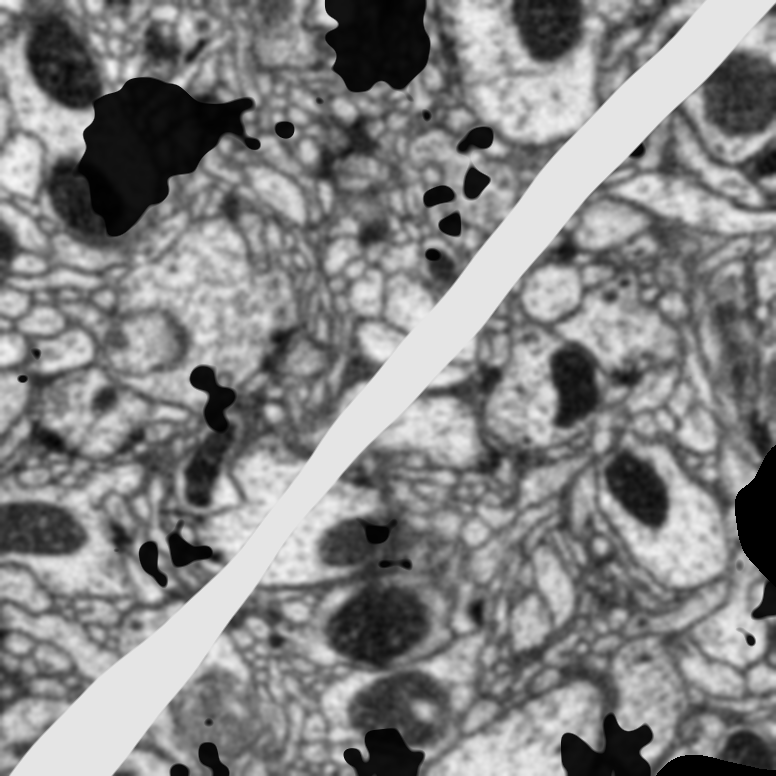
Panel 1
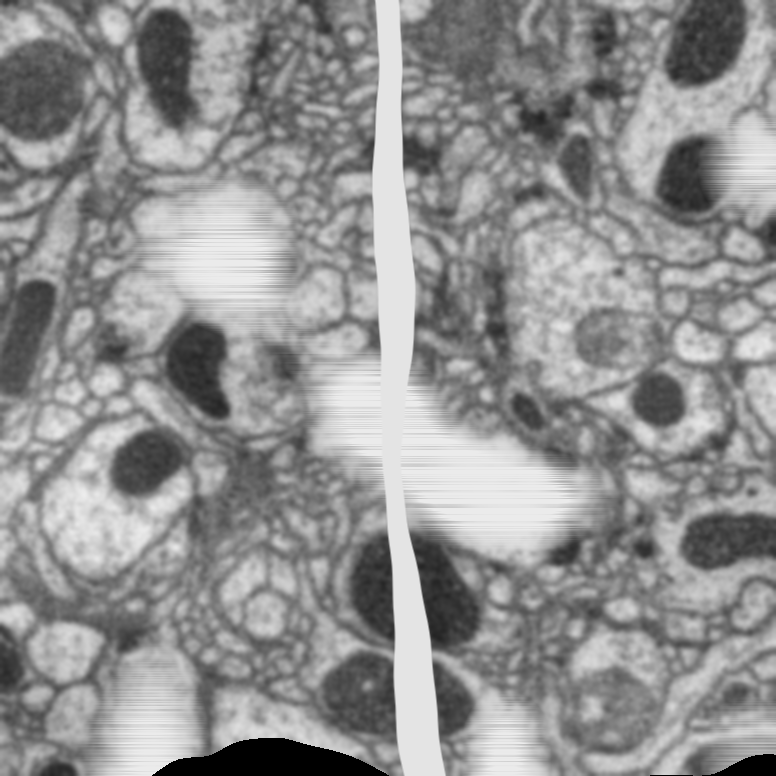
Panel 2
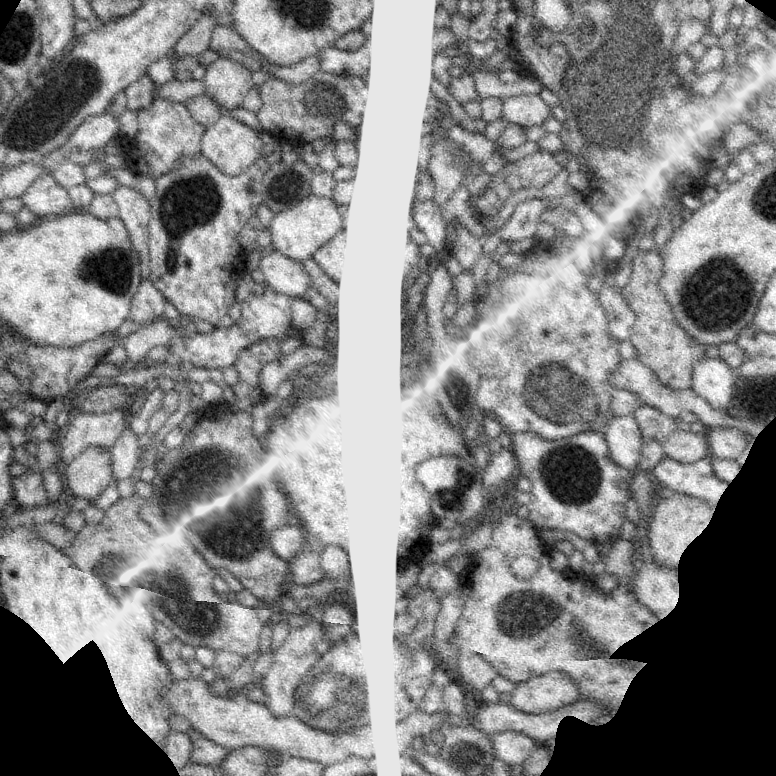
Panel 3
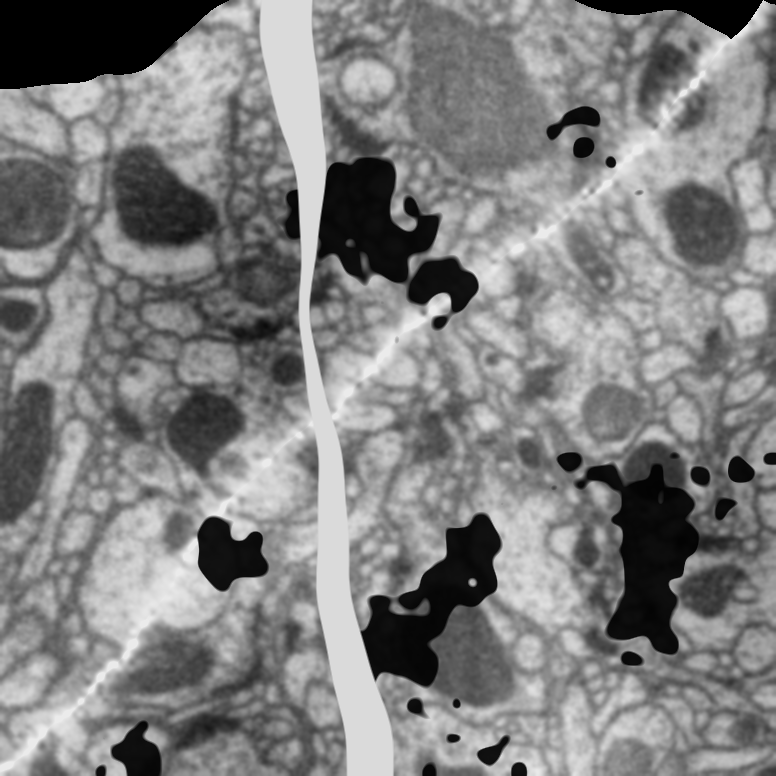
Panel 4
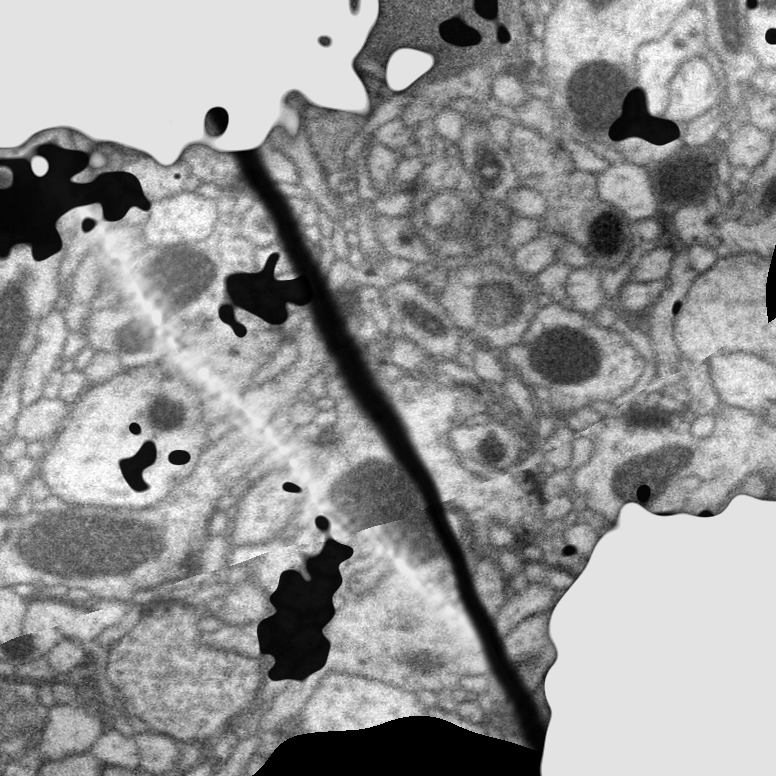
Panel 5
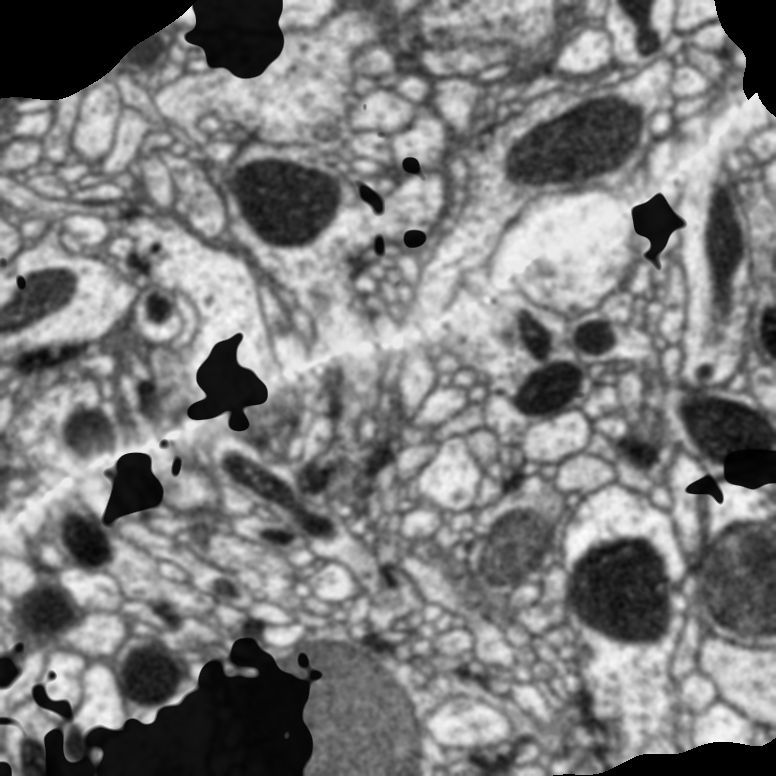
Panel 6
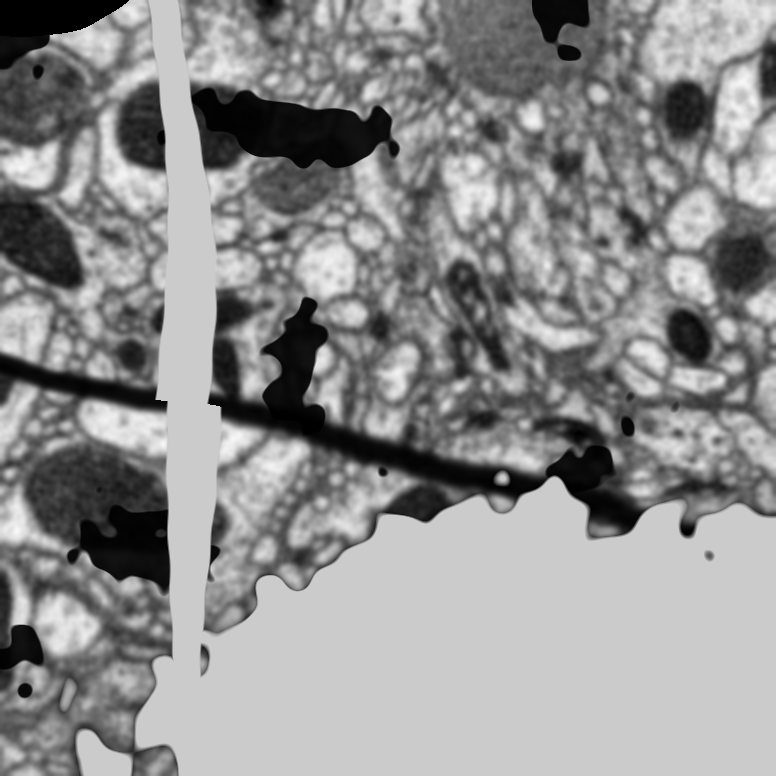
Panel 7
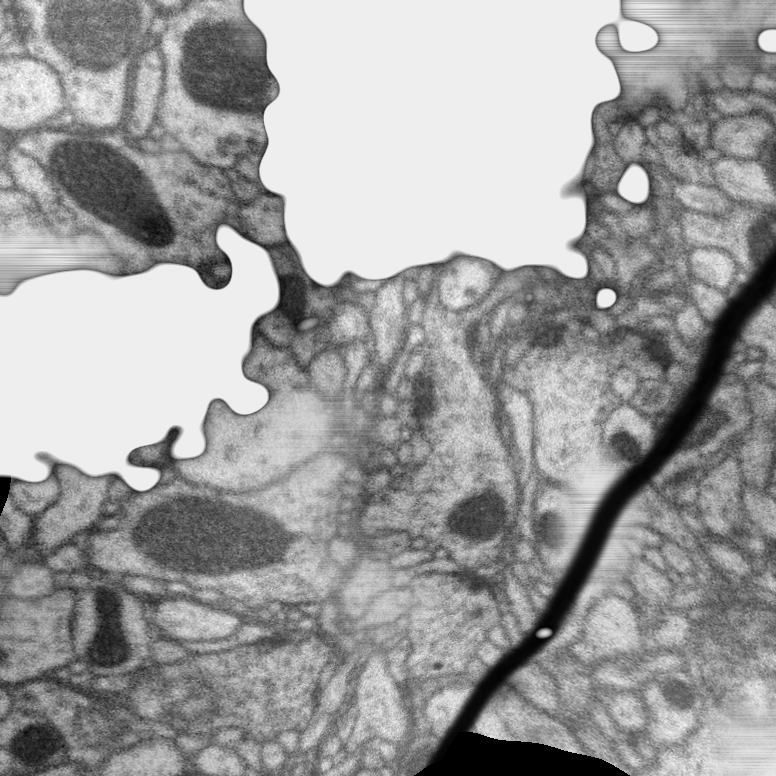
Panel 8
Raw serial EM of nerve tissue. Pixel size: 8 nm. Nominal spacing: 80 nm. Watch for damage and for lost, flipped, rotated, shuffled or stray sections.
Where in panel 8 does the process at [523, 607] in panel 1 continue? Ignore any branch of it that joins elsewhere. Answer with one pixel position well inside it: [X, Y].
[387, 607]

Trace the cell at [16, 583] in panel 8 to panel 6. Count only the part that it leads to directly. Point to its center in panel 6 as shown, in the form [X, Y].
[714, 36]

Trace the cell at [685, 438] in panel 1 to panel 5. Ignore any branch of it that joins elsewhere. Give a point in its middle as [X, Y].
[45, 419]

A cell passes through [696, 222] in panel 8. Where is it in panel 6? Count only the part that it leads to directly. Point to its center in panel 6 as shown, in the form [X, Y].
[89, 543]

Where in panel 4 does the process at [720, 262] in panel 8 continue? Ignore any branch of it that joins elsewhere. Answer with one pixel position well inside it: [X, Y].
[682, 414]

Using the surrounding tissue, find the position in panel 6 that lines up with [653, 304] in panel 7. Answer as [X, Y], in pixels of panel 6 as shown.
[128, 560]

